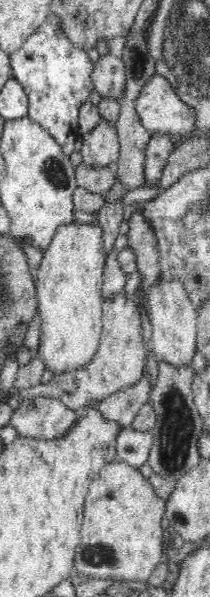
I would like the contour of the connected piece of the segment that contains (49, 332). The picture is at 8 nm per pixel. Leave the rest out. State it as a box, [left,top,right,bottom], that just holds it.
[37,223,105,372]

